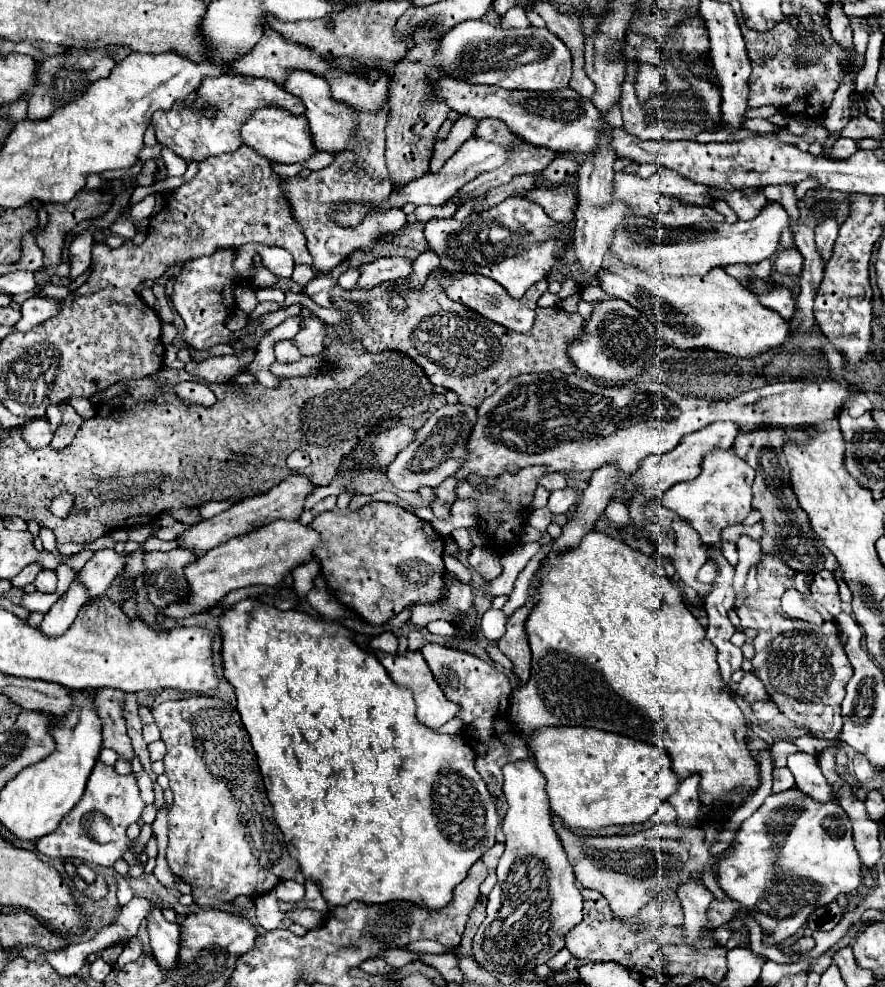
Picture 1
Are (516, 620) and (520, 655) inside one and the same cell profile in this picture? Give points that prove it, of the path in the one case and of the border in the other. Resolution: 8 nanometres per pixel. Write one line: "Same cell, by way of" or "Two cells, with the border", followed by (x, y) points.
Same cell, by way of (518, 628)

